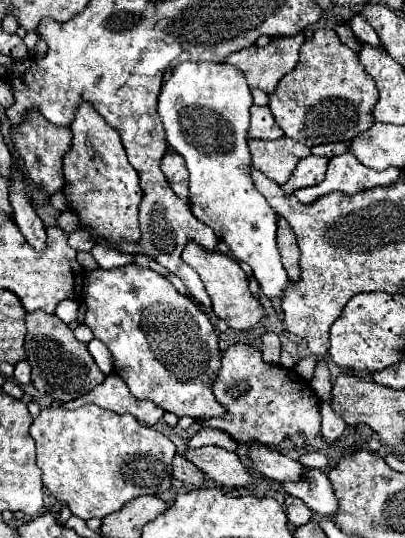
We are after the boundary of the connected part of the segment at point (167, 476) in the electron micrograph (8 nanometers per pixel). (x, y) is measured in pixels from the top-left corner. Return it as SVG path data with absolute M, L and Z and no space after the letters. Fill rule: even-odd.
M83 405L73 411L45 407L35 417L29 433L37 445L43 487L85 521L91 517L103 519L139 495L159 495L171 487L175 445L129 413L119 415L97 405Z

